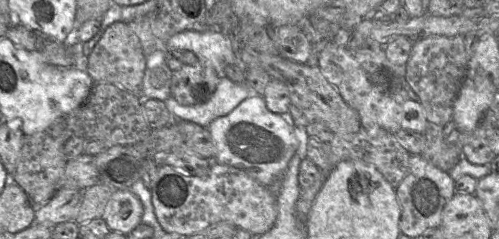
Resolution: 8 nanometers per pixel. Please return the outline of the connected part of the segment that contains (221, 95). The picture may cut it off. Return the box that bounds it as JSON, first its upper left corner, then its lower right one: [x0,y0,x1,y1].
[164,78,251,127]

